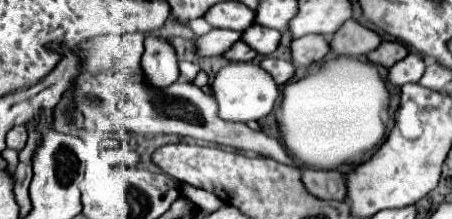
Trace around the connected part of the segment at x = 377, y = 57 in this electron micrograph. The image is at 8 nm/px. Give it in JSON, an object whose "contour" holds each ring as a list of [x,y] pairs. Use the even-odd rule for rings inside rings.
{"contour":[[[382,41],[378,49],[374,49],[372,53],[368,53],[368,59],[376,65],[384,65],[384,67],[392,67],[394,63],[398,63],[400,59],[404,59],[408,55],[408,47],[398,43],[398,41]]]}

